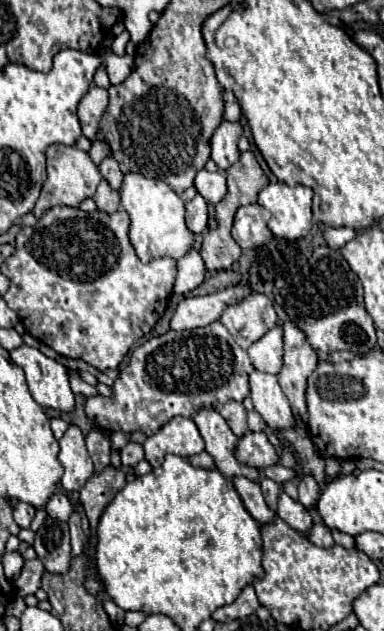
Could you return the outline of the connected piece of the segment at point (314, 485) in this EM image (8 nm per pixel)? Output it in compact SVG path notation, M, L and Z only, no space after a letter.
M306 476L306 478L300 480L300 484L298 484L298 500L300 500L308 510L312 510L312 506L316 506L318 494L320 494L318 482L316 482L312 476Z

